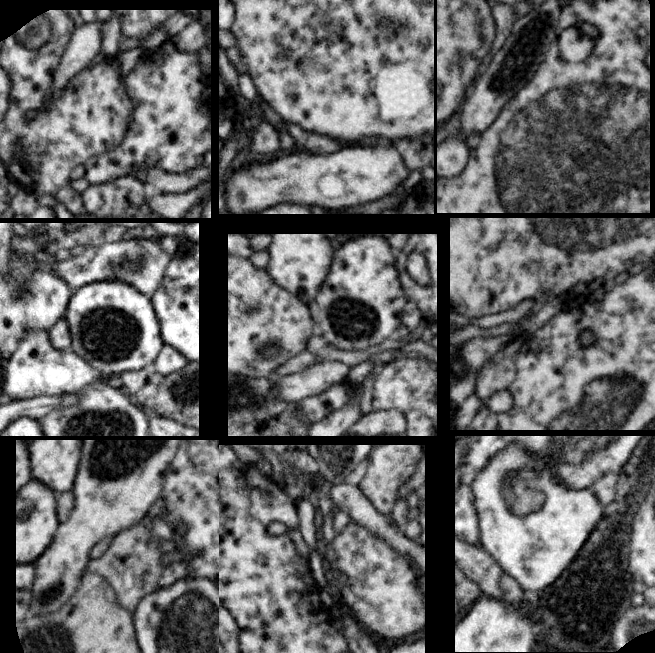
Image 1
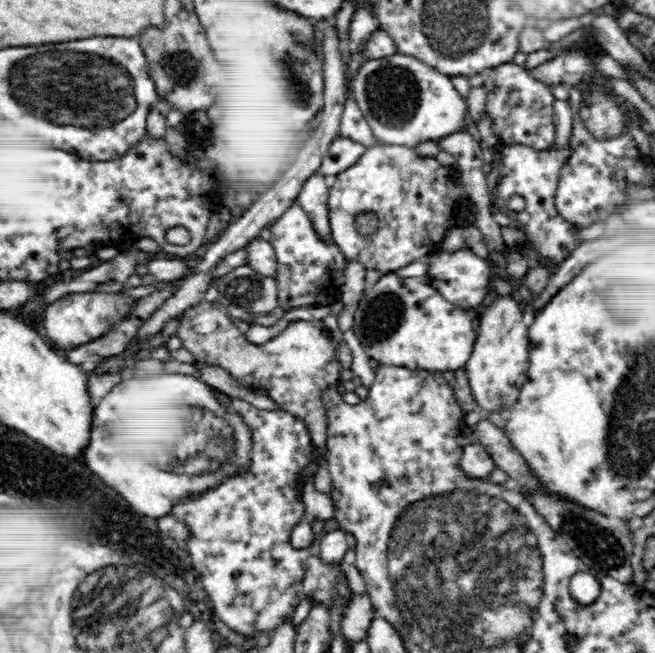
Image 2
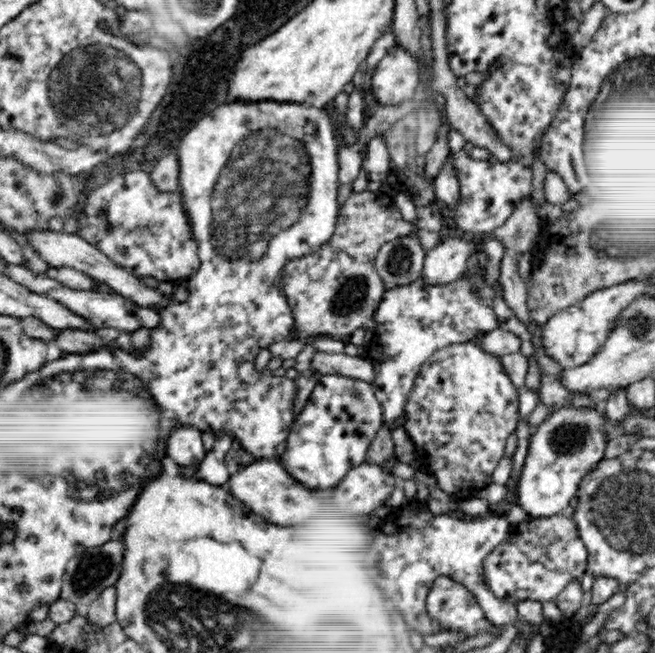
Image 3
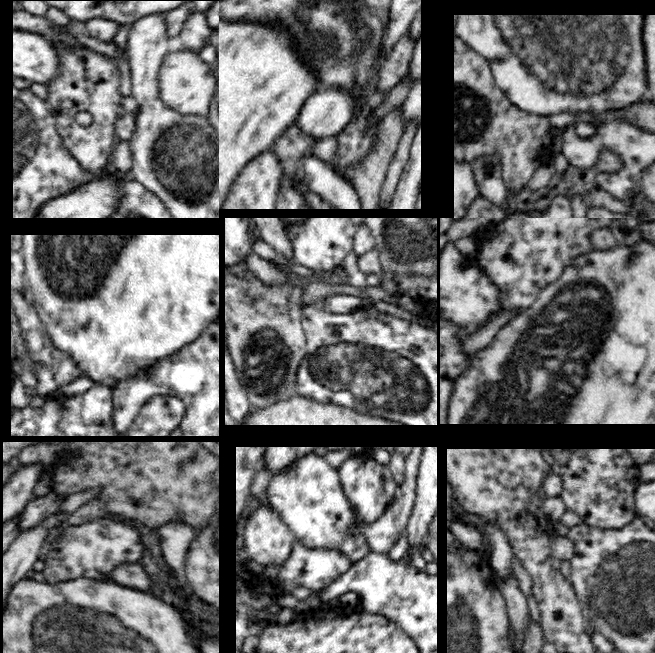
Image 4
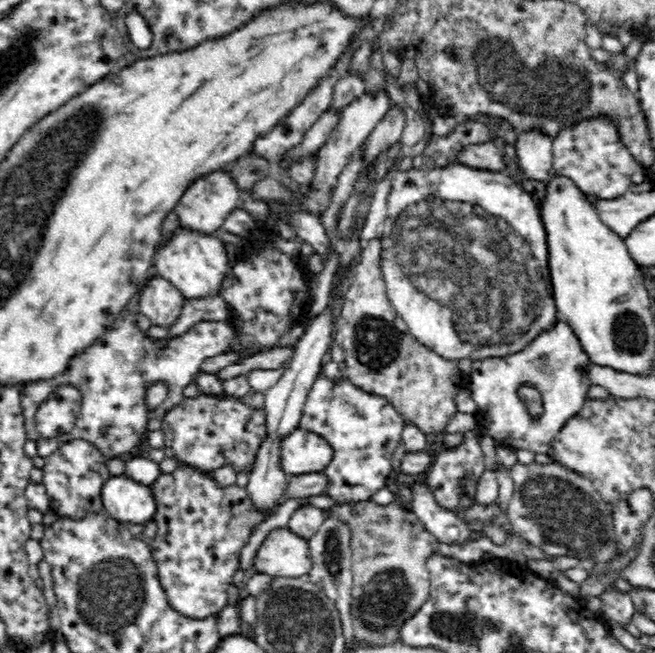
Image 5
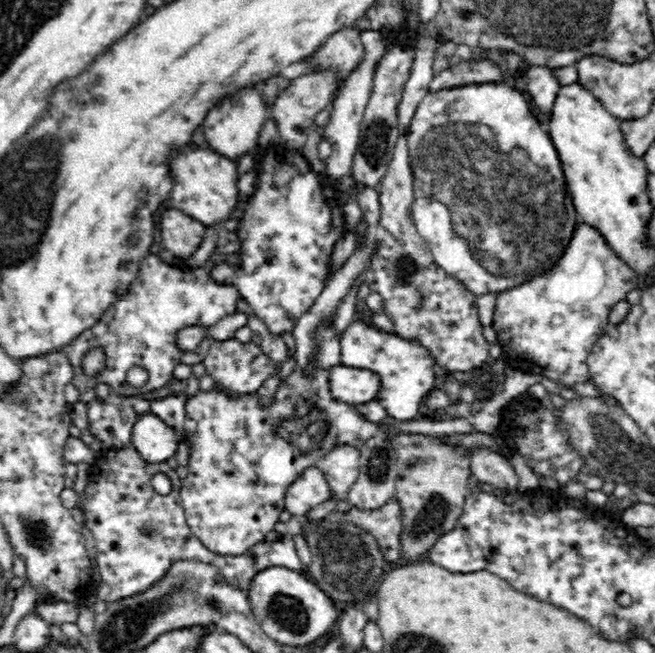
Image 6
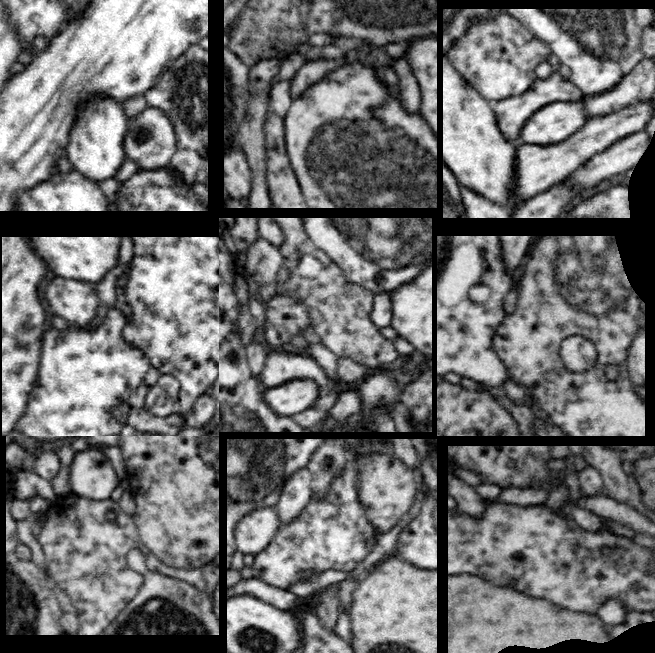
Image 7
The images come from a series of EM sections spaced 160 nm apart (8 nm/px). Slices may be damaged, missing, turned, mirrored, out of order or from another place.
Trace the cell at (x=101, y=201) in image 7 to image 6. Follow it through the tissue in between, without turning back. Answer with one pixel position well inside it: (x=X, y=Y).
(x=204, y=185)

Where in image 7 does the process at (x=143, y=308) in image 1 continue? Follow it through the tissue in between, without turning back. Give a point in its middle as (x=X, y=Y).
(x=91, y=476)

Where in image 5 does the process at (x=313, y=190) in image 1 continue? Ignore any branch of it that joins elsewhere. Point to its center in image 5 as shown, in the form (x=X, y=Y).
(x=206, y=205)

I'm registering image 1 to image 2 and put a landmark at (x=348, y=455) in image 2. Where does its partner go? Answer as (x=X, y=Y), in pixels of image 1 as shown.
(x=507, y=302)

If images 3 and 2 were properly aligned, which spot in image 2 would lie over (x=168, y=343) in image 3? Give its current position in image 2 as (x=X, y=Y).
(x=363, y=510)

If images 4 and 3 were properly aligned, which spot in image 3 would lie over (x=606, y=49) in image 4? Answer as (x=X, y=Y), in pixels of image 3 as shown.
(x=271, y=153)

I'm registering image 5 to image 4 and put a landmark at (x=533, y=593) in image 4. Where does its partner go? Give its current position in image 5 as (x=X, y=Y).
(x=7, y=601)

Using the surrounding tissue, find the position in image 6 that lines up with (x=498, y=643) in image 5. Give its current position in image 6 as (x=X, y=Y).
(x=543, y=570)

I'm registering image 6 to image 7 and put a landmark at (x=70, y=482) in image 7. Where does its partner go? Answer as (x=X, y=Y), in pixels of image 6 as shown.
(x=123, y=433)

